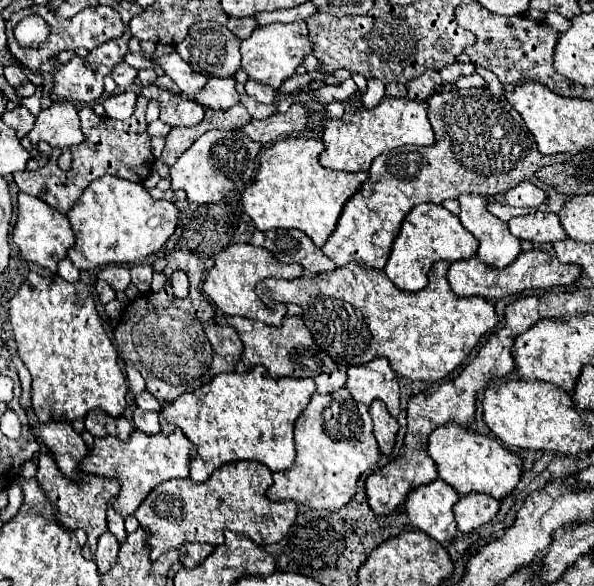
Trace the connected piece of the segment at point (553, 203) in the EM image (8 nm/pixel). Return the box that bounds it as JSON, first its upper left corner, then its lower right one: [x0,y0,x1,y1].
[538,183,566,213]

